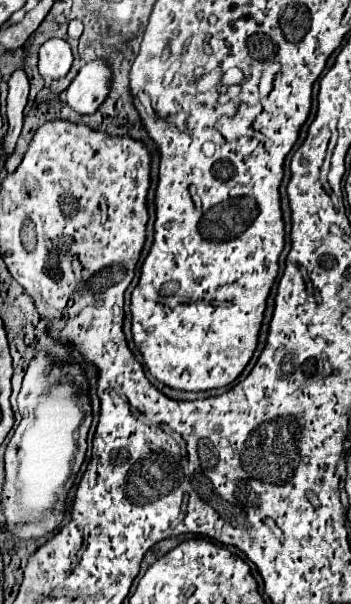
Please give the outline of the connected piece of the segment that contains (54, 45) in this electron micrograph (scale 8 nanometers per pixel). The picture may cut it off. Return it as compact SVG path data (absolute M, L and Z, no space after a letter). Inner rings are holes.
M51 38L39 48L39 74L49 82L63 78L73 62L71 48L65 40Z

